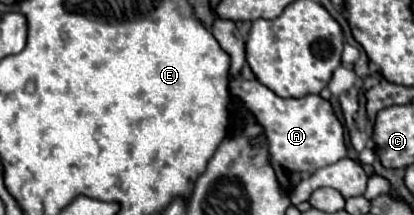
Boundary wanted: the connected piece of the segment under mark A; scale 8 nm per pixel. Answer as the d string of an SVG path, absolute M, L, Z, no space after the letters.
M232 79L230 81L232 97L240 97L242 103L256 115L258 123L266 129L266 137L270 143L272 167L276 169L278 183L284 191L292 191L294 185L306 177L310 177L316 169L332 165L346 155L344 145L344 127L334 115L330 103L320 95L306 97L278 97L260 81Z

